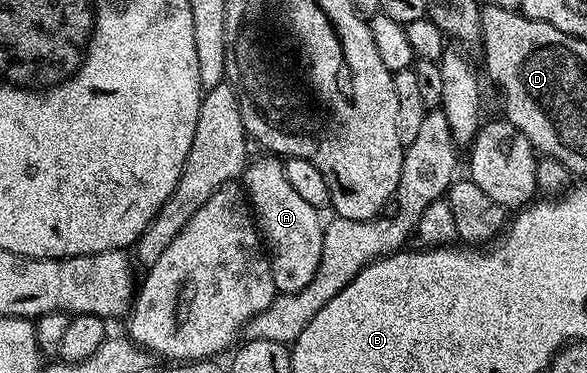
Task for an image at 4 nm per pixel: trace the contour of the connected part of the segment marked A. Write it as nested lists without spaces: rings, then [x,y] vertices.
[[[262,155],[262,160],[250,159],[243,173],[243,187],[249,201],[249,207],[255,217],[257,231],[267,249],[271,274],[275,278],[278,293],[298,292],[303,290],[315,278],[315,270],[319,270],[319,258],[323,254],[323,219],[322,213],[313,208],[287,182],[284,163],[276,155]]]

